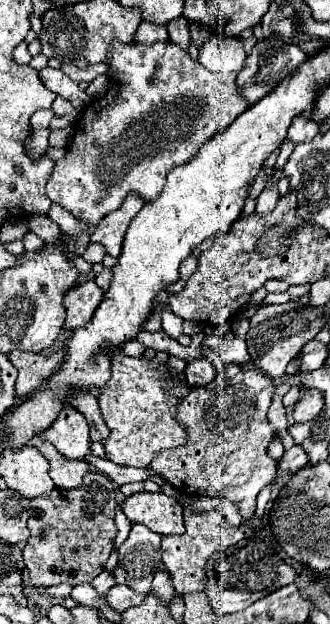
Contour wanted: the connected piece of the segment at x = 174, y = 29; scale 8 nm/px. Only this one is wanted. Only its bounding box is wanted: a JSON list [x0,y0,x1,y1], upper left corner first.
[168,17,190,49]

